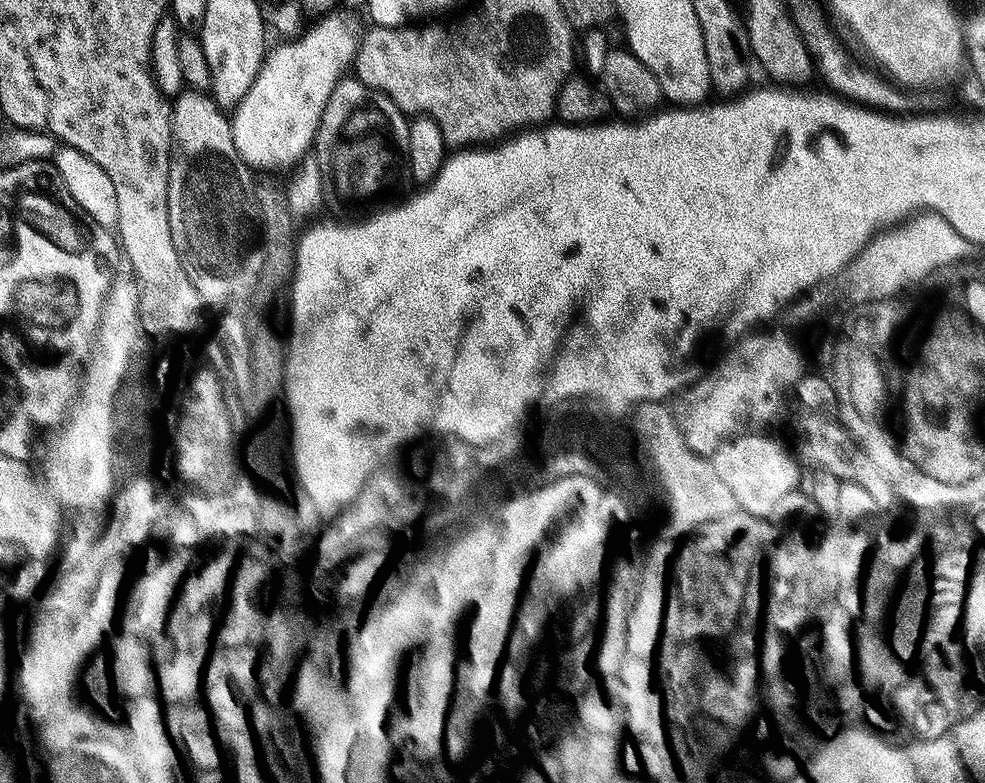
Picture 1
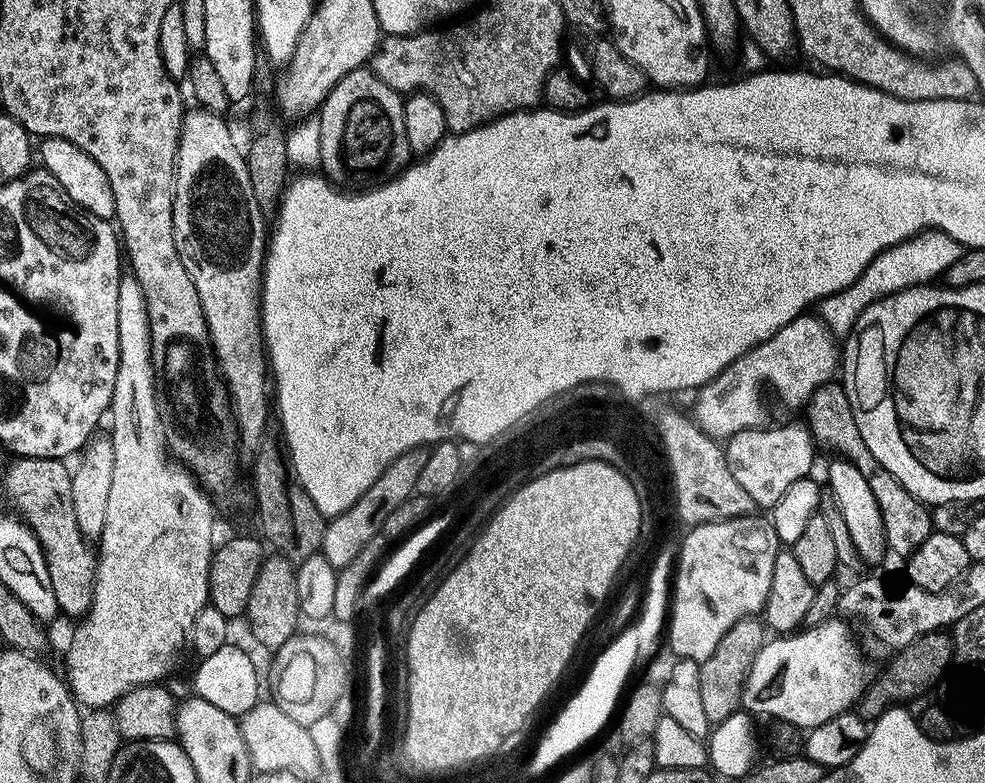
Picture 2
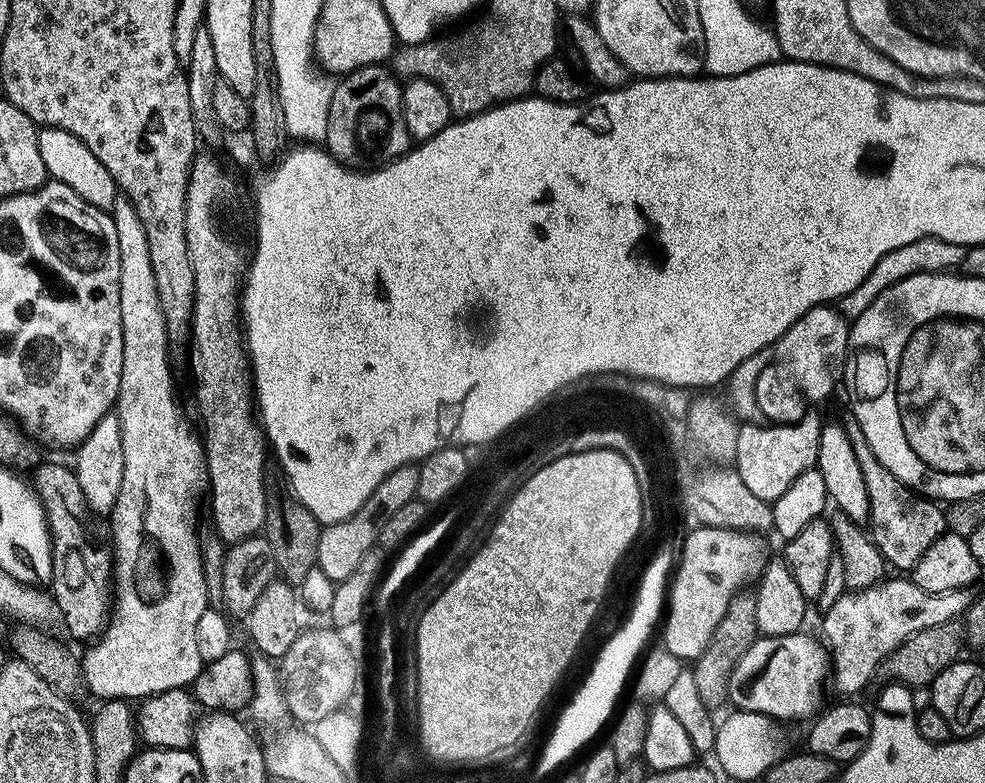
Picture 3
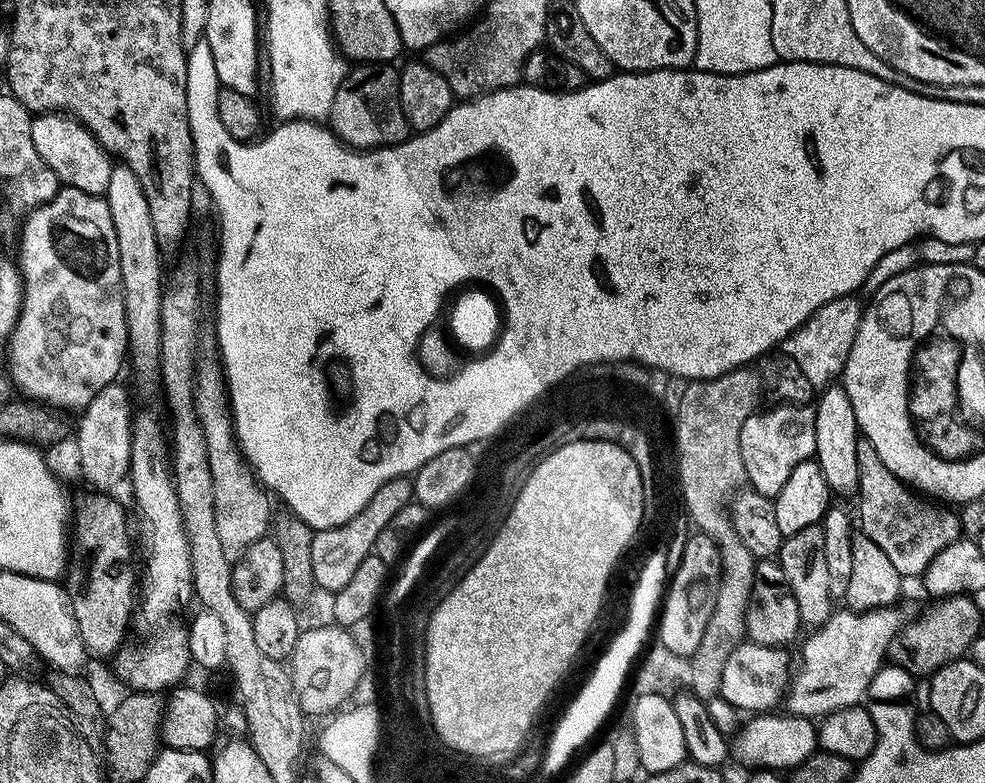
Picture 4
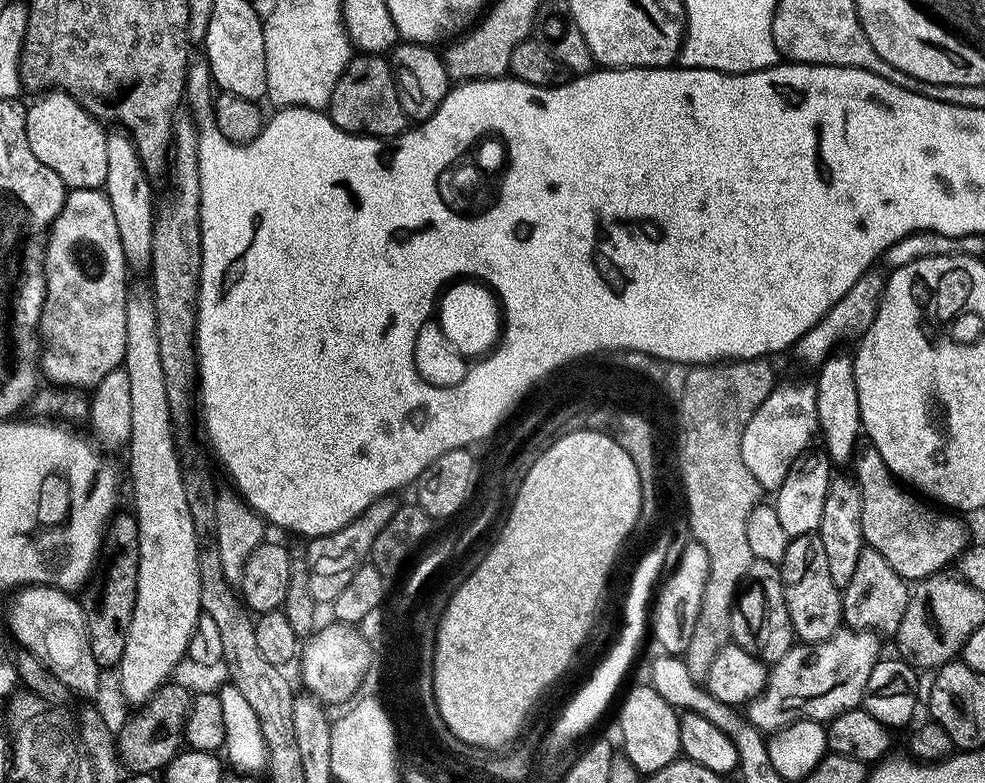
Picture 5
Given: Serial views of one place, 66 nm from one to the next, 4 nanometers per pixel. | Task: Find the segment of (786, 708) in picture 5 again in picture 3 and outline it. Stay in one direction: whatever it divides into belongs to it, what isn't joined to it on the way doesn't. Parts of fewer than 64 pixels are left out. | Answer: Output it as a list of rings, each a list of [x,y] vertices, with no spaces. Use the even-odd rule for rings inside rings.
[[[911,578],[885,579],[861,592],[848,590],[838,598],[829,612],[823,613],[823,643],[830,653],[830,684],[841,692],[841,697],[852,698],[868,683],[873,683],[876,669],[906,638],[914,633],[938,626],[961,615],[964,596],[926,594]]]

